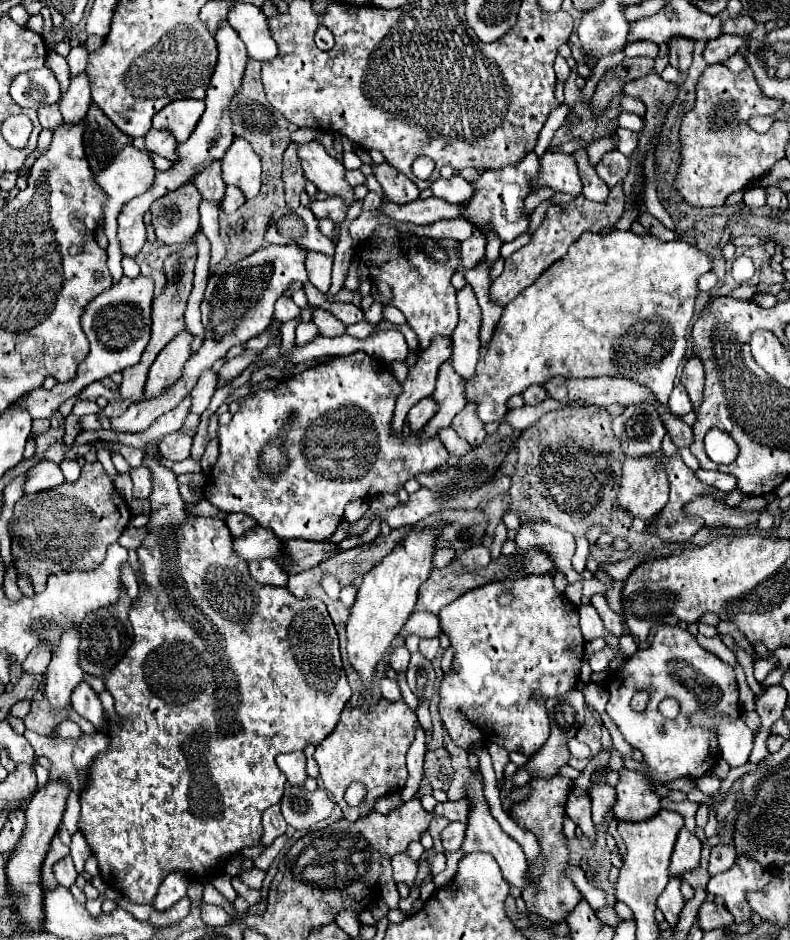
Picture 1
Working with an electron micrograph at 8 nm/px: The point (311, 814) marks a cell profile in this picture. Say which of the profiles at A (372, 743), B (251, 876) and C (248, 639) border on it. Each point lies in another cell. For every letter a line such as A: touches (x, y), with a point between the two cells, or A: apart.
A: touches (329, 794)
B: apart
C: touches (283, 793)

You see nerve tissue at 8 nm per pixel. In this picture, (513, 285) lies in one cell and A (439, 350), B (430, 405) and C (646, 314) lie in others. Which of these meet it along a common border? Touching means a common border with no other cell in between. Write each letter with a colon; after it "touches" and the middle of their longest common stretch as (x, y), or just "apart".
A: apart
B: apart
C: touches (551, 265)

